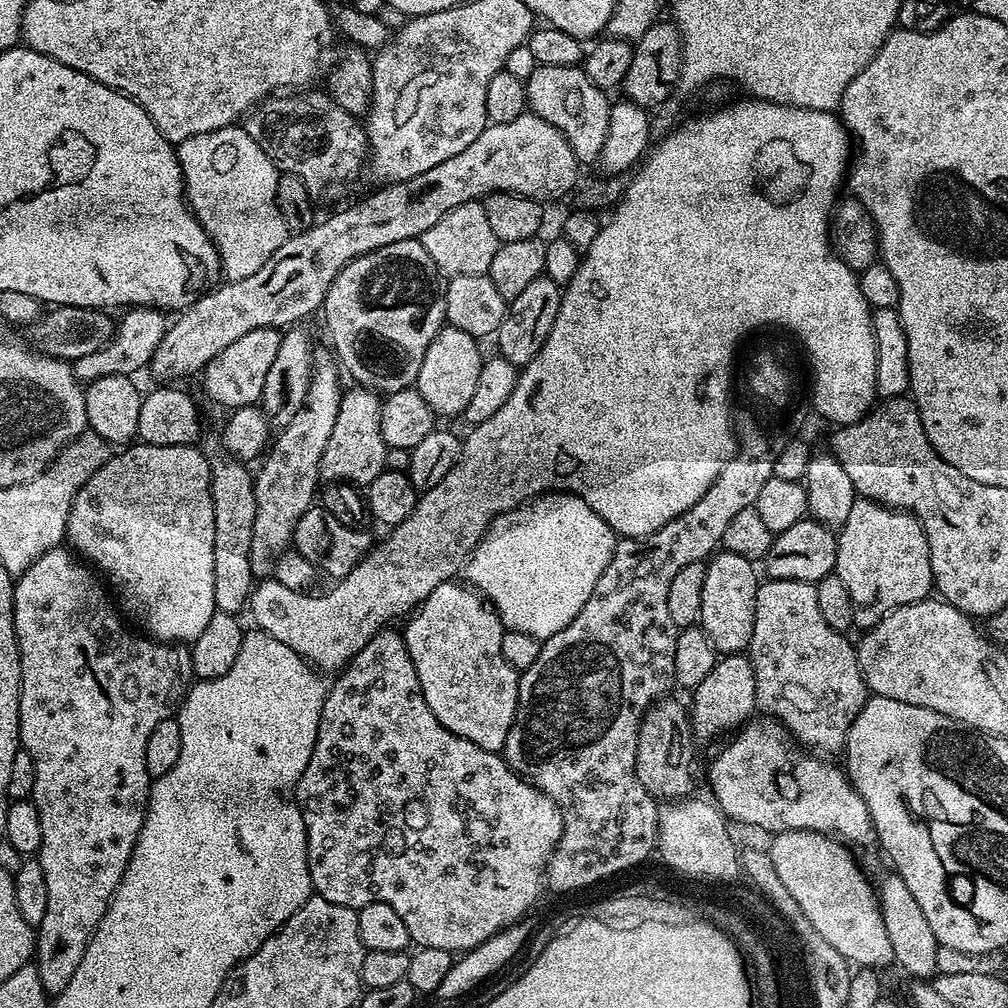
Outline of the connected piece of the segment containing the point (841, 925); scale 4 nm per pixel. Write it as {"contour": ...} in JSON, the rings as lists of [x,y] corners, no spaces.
{"contour":[[[790,830],[777,832],[771,837],[772,845],[767,845],[768,857],[774,862],[774,870],[778,879],[790,890],[794,902],[798,902],[801,914],[838,950],[838,954],[845,956],[849,962],[860,968],[881,970],[894,961],[894,946],[890,946],[890,934],[886,934],[886,926],[882,922],[880,901],[874,884],[864,877],[862,869],[856,865],[847,847],[841,846],[835,839],[823,836],[820,832],[806,830]]]}

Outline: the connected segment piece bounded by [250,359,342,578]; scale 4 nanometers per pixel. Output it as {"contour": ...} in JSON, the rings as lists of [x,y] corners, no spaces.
{"contour":[[[324,360],[321,364],[319,361],[313,367],[312,381],[302,410],[294,414],[294,418],[277,435],[280,436],[277,440],[275,437],[274,443],[263,457],[265,460],[260,473],[255,473],[254,534],[250,534],[250,566],[253,577],[268,578],[275,573],[276,559],[289,551],[298,518],[302,518],[305,510],[313,507],[317,499],[318,485],[322,480],[322,450],[326,450],[326,442],[330,442],[330,430],[334,430],[334,418],[338,418],[342,395],[341,373],[337,365],[329,360]]]}

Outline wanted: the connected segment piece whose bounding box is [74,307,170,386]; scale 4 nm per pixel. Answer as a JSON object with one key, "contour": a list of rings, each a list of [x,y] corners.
{"contour":[[[129,307],[121,316],[124,317],[118,320],[112,335],[101,348],[94,350],[94,354],[86,354],[74,361],[76,379],[81,385],[87,386],[92,380],[104,378],[106,374],[135,377],[139,368],[147,369],[151,365],[154,350],[158,348],[158,342],[162,342],[170,327],[169,317],[164,317],[167,315],[158,308],[133,307]]]}

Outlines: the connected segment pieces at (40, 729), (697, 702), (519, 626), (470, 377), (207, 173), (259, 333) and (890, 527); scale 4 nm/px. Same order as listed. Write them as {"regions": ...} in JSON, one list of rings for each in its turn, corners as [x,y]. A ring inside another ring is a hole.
{"regions":[[[[67,547],[51,548],[46,554],[42,554],[42,558],[38,558],[38,562],[30,566],[30,570],[15,577],[12,593],[16,645],[20,651],[20,746],[23,751],[30,754],[34,762],[34,790],[30,799],[36,805],[38,818],[42,822],[42,846],[38,859],[42,866],[42,874],[46,874],[46,915],[35,929],[34,963],[38,978],[42,978],[42,986],[47,990],[49,997],[55,998],[62,994],[62,990],[66,990],[70,978],[74,978],[74,970],[78,970],[78,962],[82,962],[82,954],[86,954],[86,946],[96,933],[96,927],[102,922],[112,895],[122,882],[122,874],[126,874],[130,854],[134,854],[134,846],[142,830],[144,813],[148,811],[150,777],[146,770],[146,742],[154,726],[173,715],[172,691],[175,690],[176,679],[180,676],[180,652],[176,649],[179,647],[171,643],[157,642],[129,627],[122,619],[101,577]]],[[[744,654],[721,655],[717,659],[714,670],[710,670],[710,674],[706,674],[702,682],[698,682],[691,696],[690,719],[693,737],[720,736],[723,732],[735,733],[737,729],[748,723],[758,708],[756,679],[751,659]]],[[[546,492],[519,508],[493,516],[492,525],[484,531],[480,545],[469,556],[462,572],[468,575],[467,583],[495,608],[507,631],[530,634],[543,642],[578,618],[578,610],[582,610],[586,598],[594,594],[602,570],[610,566],[617,543],[616,533],[586,506],[581,496],[570,492]]],[[[445,326],[430,342],[430,346],[426,346],[426,354],[414,386],[418,394],[426,398],[426,406],[430,406],[430,410],[436,413],[437,417],[463,417],[478,385],[479,372],[484,364],[480,348],[476,344],[479,344],[477,337],[466,334],[466,330]]],[[[243,126],[194,134],[175,145],[175,150],[184,175],[184,194],[188,206],[218,250],[223,279],[230,281],[250,278],[250,274],[262,270],[262,266],[270,262],[270,254],[274,254],[274,250],[278,250],[278,246],[282,246],[282,242],[290,235],[283,214],[276,204],[276,187],[281,175],[276,164],[266,154],[266,150],[262,150],[262,146],[250,138]]],[[[259,328],[230,342],[230,346],[226,346],[226,350],[222,350],[222,354],[214,357],[202,370],[205,394],[214,403],[221,404],[224,410],[259,405],[262,385],[266,383],[266,374],[278,355],[281,335],[281,329],[278,328]]],[[[857,498],[854,506],[850,506],[846,522],[838,529],[834,574],[842,578],[842,586],[850,590],[850,598],[854,602],[854,625],[860,630],[876,627],[883,616],[895,608],[929,599],[934,581],[930,546],[923,526],[910,512],[888,508],[884,504],[877,504],[875,500]]]]}

